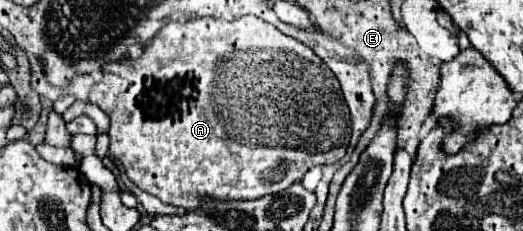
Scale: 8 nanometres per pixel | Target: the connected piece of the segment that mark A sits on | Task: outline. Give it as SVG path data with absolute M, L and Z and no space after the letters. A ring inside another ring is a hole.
M242 16L234 20L224 18L196 18L188 22L168 22L152 40L144 46L142 54L132 60L130 56L120 60L110 60L102 66L102 76L90 88L88 100L100 106L110 116L110 156L116 158L128 178L142 188L144 192L160 198L164 204L172 204L192 212L202 206L206 198L226 202L226 200L256 200L268 194L278 194L292 186L294 182L302 180L302 176L318 164L334 164L340 162L346 154L350 142L350 110L342 96L338 78L332 70L302 42L282 34L272 24L256 18L256 16Z

